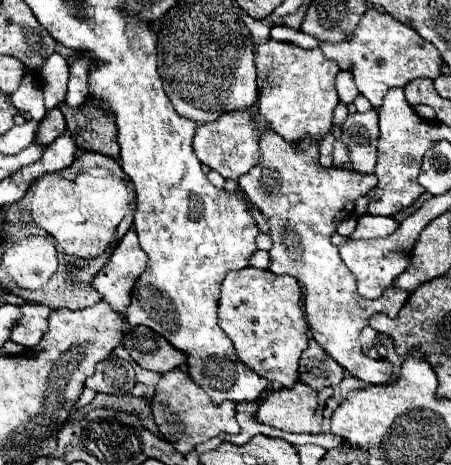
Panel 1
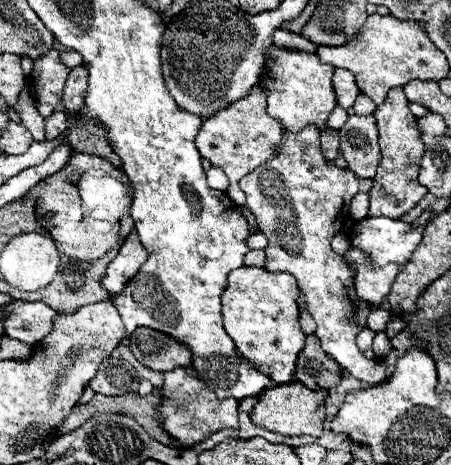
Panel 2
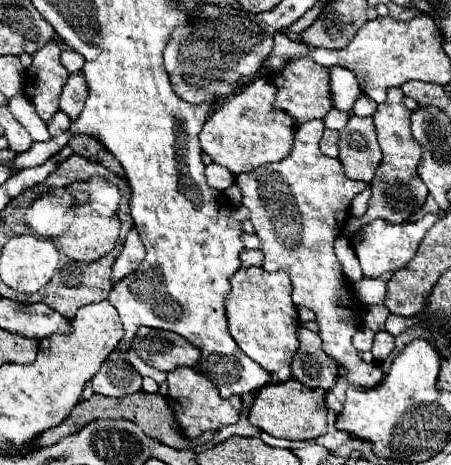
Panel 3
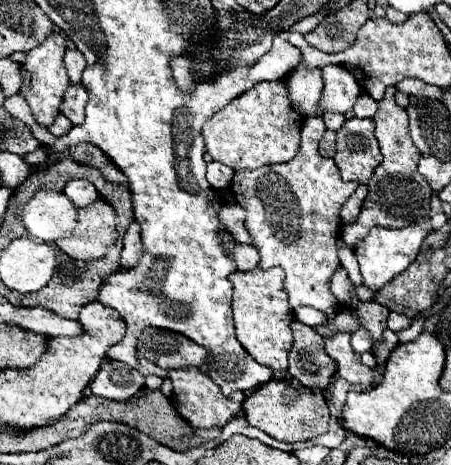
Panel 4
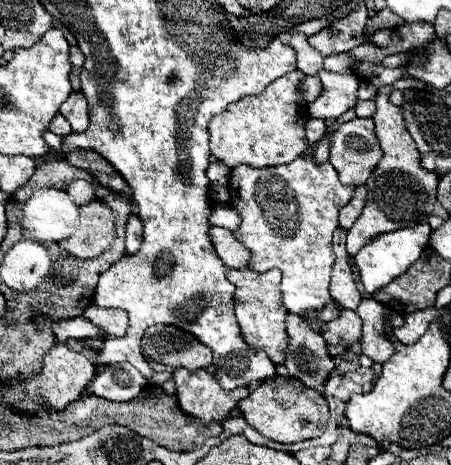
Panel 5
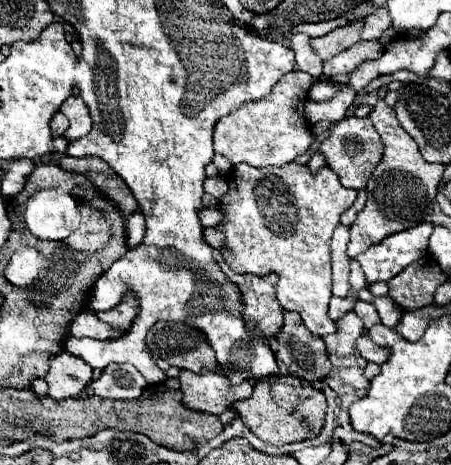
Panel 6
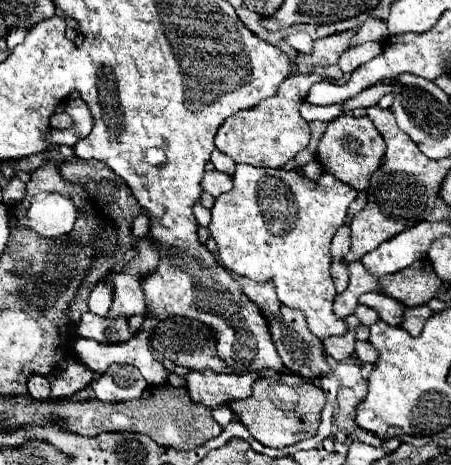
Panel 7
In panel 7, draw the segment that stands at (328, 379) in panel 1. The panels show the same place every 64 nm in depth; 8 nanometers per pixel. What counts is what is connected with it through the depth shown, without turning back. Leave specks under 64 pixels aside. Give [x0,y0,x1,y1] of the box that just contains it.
[270,306,330,380]

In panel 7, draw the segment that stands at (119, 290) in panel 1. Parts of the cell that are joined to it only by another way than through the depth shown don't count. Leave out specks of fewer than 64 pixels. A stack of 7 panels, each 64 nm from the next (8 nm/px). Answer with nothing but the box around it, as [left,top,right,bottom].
[132,214,148,238]

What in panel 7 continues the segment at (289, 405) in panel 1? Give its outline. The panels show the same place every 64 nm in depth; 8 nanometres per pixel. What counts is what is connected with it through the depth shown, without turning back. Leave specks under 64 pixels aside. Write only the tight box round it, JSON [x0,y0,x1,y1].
[230,374,324,448]

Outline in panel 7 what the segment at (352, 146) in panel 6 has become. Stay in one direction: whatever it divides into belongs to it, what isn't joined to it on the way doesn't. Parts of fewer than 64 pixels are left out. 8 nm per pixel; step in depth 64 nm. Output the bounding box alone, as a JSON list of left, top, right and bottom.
[316,114,386,192]

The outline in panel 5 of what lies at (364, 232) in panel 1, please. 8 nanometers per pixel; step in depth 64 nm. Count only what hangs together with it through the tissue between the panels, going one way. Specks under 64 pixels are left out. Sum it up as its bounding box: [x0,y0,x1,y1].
[354,224,430,282]

